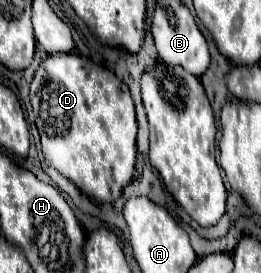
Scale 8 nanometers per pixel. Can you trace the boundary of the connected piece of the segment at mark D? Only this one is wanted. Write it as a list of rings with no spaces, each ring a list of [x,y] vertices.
[[[58,53],[46,57],[32,83],[30,101],[36,117],[36,127],[40,133],[42,153],[46,163],[58,169],[68,181],[72,181],[84,195],[88,195],[96,205],[114,203],[122,189],[130,183],[136,163],[136,113],[130,97],[130,89],[112,71],[92,63],[90,59],[76,53]]]

